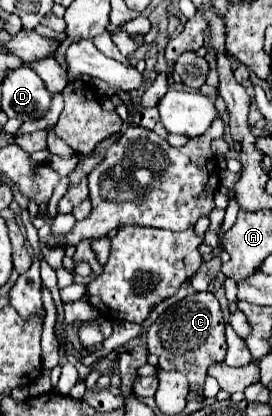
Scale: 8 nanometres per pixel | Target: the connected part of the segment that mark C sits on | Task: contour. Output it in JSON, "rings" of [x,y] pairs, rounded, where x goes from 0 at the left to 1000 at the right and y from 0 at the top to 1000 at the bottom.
{"rings":[[[772,700],[706,704],[618,738],[588,762],[574,762],[537,796],[537,834],[581,858],[596,887],[676,892],[699,916],[699,940],[743,950],[757,887],[779,873],[816,873],[831,858],[831,810],[824,767],[794,714]]]}

